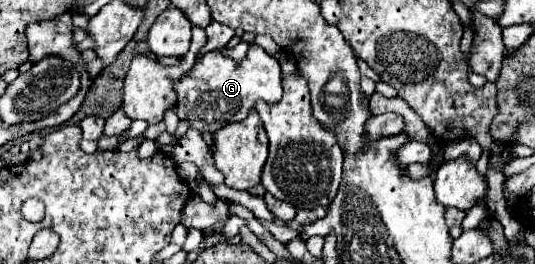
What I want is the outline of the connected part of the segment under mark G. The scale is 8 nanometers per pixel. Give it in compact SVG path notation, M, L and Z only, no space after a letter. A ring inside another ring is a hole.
M251 45L243 61L235 61L221 51L207 51L199 57L193 71L181 75L175 83L177 91L177 115L181 121L189 121L191 127L205 127L205 133L215 133L227 123L243 121L255 107L255 101L273 104L279 102L281 69L279 61L267 55L259 45Z

